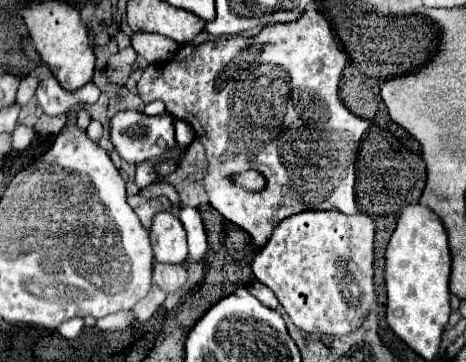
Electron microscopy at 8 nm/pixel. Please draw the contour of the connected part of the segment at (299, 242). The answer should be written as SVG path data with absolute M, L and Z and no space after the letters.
M300 211L284 221L280 221L276 225L276 229L272 231L270 241L260 249L260 253L254 257L252 261L252 273L256 275L258 281L262 281L266 287L270 287L280 305L286 309L288 317L294 321L294 325L306 333L320 333L320 335L348 335L352 331L356 331L362 321L366 319L370 305L376 301L376 293L374 293L374 231L376 231L376 221L372 215L368 213L356 213L356 215L344 215L340 211Z

